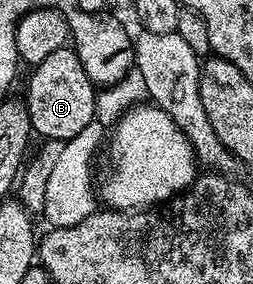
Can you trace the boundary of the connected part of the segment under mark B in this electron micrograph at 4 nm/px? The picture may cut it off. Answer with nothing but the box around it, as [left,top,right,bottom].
[24,45,96,141]

